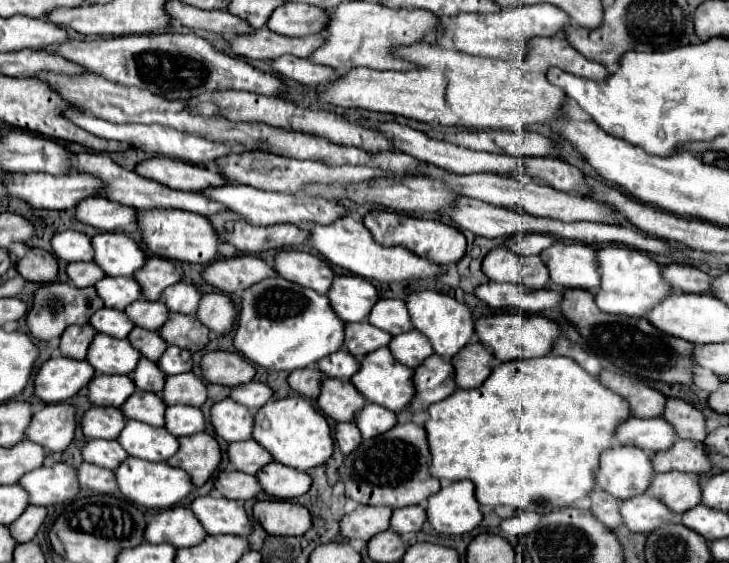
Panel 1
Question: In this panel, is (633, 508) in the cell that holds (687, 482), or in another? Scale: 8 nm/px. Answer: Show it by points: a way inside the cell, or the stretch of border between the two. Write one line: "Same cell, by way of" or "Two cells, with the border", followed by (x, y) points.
Two cells, with the border (647, 492), (652, 497), (658, 499), (658, 501), (664, 502), (675, 514), (681, 516)

